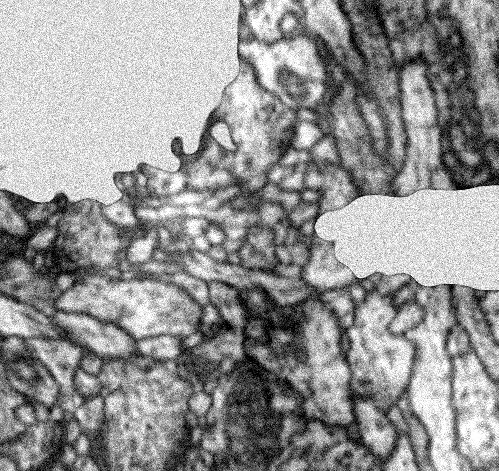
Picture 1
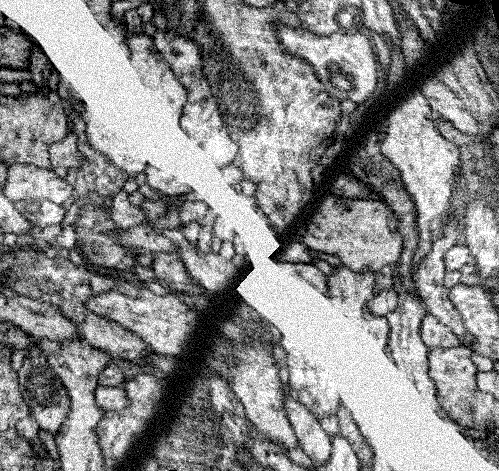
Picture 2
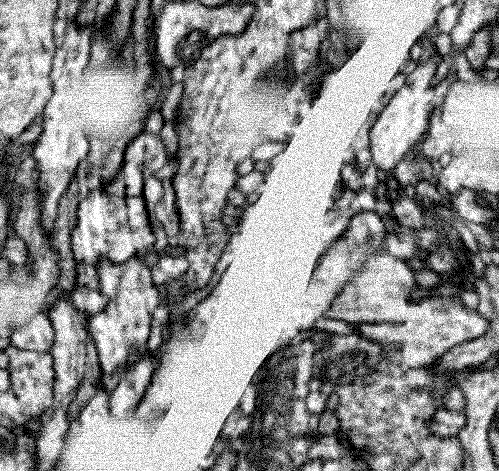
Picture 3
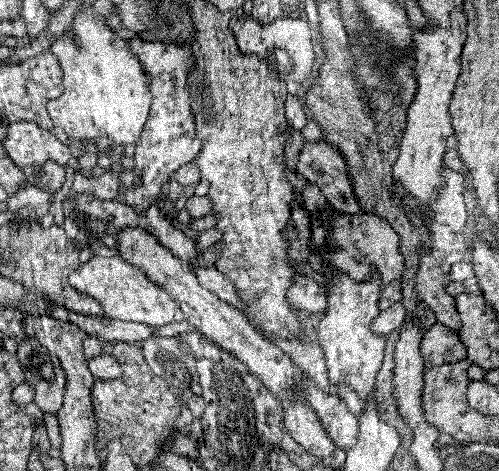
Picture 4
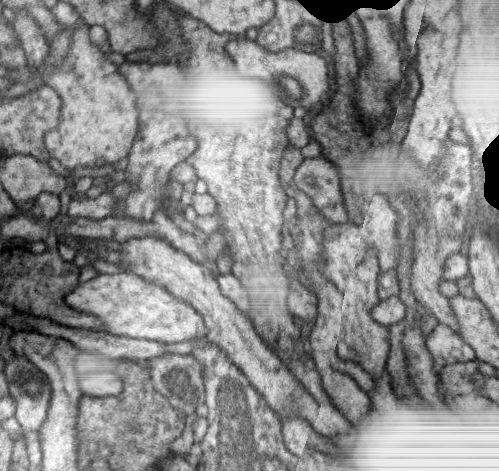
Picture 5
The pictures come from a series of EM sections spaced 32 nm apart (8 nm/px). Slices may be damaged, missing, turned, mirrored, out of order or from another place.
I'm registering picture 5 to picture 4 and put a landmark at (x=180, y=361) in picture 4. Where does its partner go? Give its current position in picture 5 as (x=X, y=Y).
(x=191, y=381)

